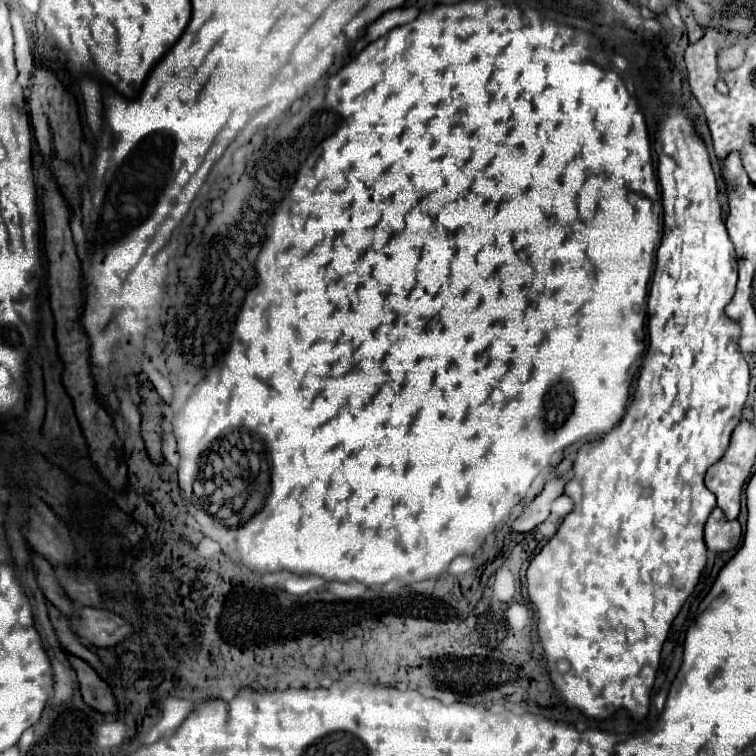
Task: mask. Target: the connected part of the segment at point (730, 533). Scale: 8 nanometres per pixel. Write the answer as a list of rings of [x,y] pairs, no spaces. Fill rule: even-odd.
[[[716,507],[704,527],[704,541],[706,547],[716,551],[716,553],[724,553],[724,551],[732,551],[736,549],[736,545],[740,543],[742,537],[742,529],[738,521],[728,521],[724,517],[724,513]]]

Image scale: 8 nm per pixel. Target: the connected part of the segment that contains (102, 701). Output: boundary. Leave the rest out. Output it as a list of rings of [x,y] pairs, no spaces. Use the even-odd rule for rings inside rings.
[[[68,655],[78,681],[80,681],[80,691],[84,697],[84,703],[90,705],[92,709],[100,711],[100,713],[114,713],[116,711],[116,699],[110,691],[110,687],[98,677],[98,673],[82,659]]]

